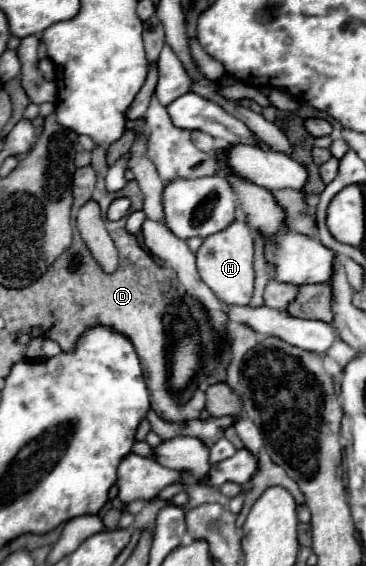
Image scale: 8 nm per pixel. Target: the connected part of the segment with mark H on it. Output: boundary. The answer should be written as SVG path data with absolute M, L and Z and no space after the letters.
M235 220L225 230L211 234L203 240L197 250L197 270L203 282L215 292L215 296L225 304L245 306L253 294L253 232L245 220Z

